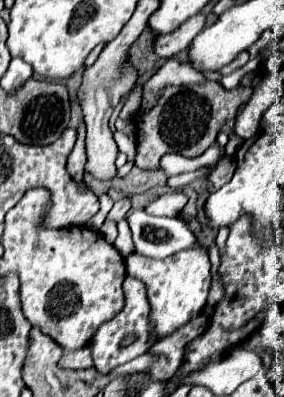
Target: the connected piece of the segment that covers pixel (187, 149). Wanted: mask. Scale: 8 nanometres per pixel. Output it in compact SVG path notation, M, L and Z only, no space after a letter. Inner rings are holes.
M206 82L204 86L168 86L162 90L162 96L150 112L136 116L136 126L144 132L142 144L138 148L136 166L140 168L158 168L158 160L166 152L178 152L182 156L200 156L210 144L216 142L220 128L236 118L238 108L242 108L250 96L252 88L234 88L224 90L220 82Z

